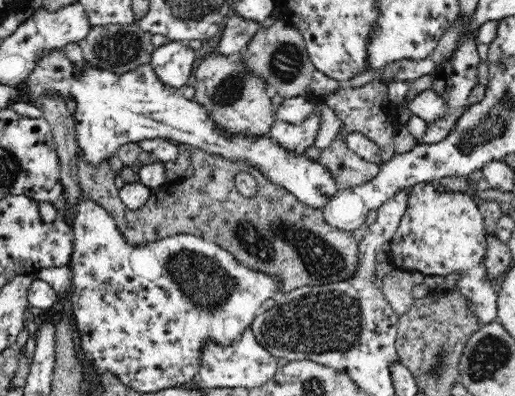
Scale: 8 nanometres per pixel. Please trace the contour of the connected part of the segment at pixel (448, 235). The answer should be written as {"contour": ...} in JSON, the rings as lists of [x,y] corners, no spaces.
{"contour":[[[419,183],[411,189],[412,191],[408,193],[408,207],[406,207],[397,232],[386,247],[392,259],[392,265],[398,270],[418,271],[429,276],[447,276],[450,273],[456,273],[458,275],[457,286],[474,308],[479,321],[485,325],[494,322],[494,319],[497,318],[497,293],[492,289],[494,281],[488,276],[488,268],[486,268],[487,235],[480,211],[481,204],[475,201],[470,191],[439,193],[431,183]]]}

